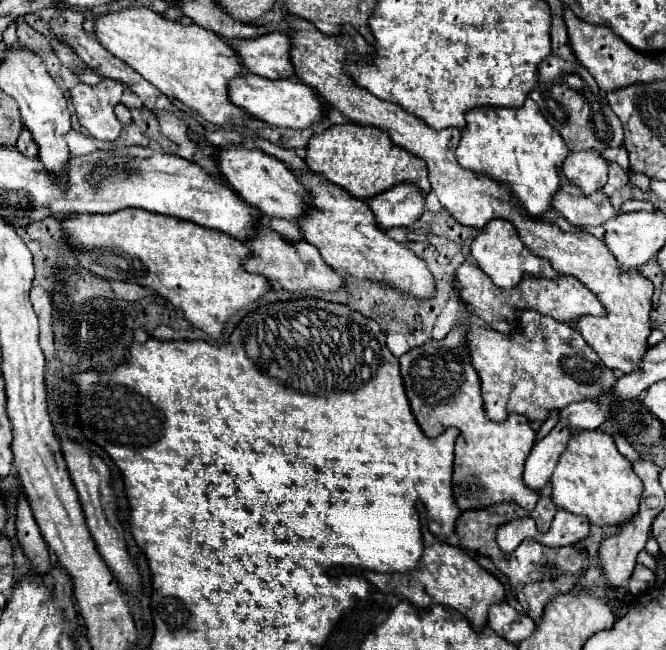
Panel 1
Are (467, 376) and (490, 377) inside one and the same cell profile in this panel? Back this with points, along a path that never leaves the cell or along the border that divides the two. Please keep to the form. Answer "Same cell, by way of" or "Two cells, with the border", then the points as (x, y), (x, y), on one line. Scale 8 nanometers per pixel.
Two cells, with the border (466, 337), (468, 339), (467, 346), (472, 364), (481, 378), (481, 393), (484, 397), (486, 414), (489, 417)

